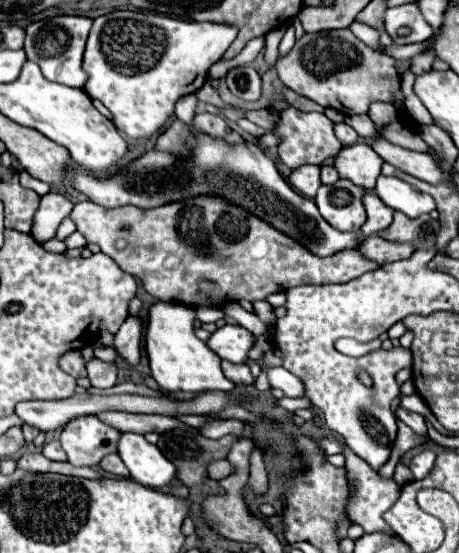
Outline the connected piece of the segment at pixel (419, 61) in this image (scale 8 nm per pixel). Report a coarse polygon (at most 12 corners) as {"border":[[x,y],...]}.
{"border":[[431,48],[409,60],[413,74],[431,70],[435,52]]}

